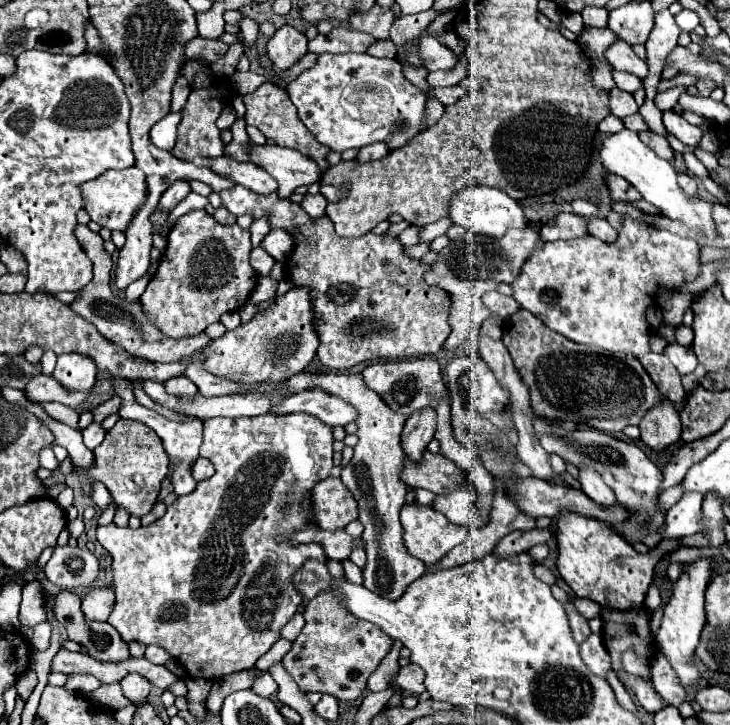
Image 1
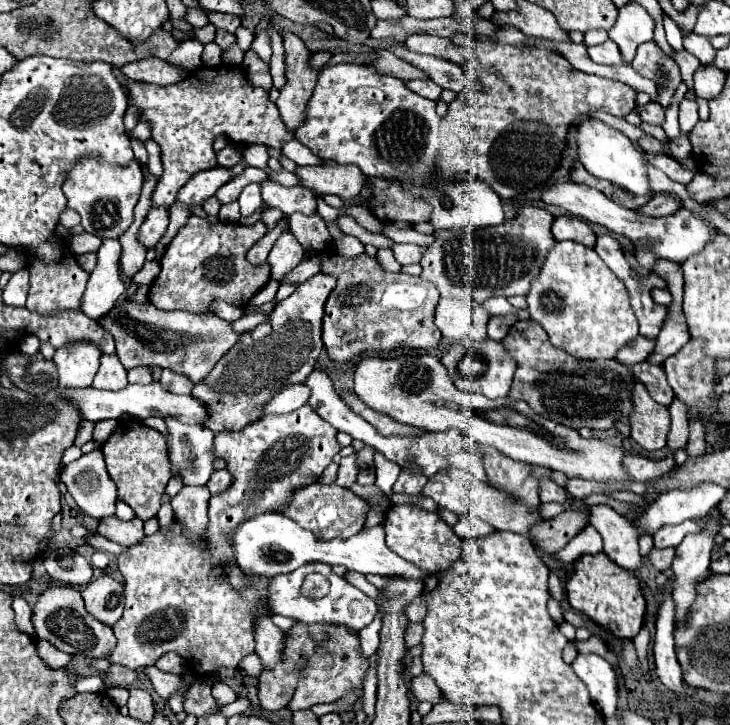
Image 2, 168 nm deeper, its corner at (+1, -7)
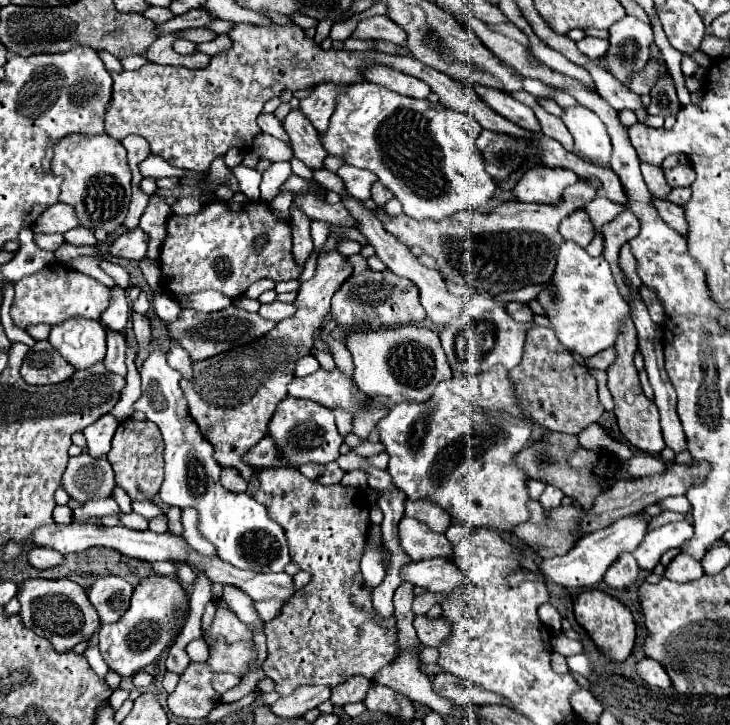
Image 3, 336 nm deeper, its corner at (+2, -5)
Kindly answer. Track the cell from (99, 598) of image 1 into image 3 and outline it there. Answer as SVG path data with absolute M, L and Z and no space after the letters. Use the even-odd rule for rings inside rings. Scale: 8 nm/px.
M119 576L97 578L87 590L89 602L95 606L101 624L117 622L129 608L133 586Z

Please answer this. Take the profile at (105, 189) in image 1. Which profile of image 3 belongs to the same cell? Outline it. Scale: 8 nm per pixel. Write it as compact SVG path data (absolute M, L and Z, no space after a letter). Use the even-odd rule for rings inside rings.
M71 134L59 140L53 152L51 172L63 174L59 202L75 208L83 228L117 232L131 200L131 168L123 144L109 134Z

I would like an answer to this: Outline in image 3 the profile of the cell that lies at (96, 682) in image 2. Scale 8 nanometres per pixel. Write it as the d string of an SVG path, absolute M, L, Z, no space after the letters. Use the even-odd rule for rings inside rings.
M98 645L88 647L84 652L85 657L87 658L92 670L97 672L99 676L105 676L109 672L107 664L103 662Z

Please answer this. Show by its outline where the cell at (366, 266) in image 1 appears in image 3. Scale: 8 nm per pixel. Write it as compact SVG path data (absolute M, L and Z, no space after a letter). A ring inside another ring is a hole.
M361 254L351 256L353 274L351 278L335 292L331 304L331 316L339 326L345 328L387 328L387 326L403 326L403 324L421 324L425 320L425 310L419 302L417 286L407 280L395 276L391 270L373 272L367 268L367 262Z

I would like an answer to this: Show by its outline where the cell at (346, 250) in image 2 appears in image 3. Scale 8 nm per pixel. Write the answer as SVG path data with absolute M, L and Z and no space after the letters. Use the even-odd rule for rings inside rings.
M343 240L337 244L336 248L338 252L349 257L360 253L362 246L358 242L352 240Z

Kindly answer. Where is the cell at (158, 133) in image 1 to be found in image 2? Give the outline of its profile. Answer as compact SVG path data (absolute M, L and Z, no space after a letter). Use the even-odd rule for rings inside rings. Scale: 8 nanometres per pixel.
M148 138L148 140L144 142L144 146L146 146L146 150L148 150L147 168L152 170L152 174L154 174L154 176L162 176L163 167L160 146L158 146L152 138Z

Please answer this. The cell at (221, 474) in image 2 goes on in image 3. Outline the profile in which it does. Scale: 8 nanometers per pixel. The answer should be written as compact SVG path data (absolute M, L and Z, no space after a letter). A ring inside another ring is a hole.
M223 468L223 472L221 472L221 484L223 484L223 488L227 488L231 492L247 492L247 482L233 468Z

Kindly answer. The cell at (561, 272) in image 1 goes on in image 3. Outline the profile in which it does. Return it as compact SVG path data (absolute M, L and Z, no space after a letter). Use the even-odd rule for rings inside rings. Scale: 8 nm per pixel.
M565 240L559 248L553 288L543 290L537 300L545 308L559 342L583 358L613 346L619 334L621 318L629 312L629 304L617 292L605 258L591 258L581 246L569 240Z

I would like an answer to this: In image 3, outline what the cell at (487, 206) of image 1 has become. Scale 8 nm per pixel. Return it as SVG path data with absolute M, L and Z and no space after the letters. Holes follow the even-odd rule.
M361 82L351 84L345 92L339 94L329 130L327 134L321 134L321 142L329 154L343 156L347 164L373 172L379 182L389 188L403 204L403 212L415 220L441 220L465 208L483 212L495 192L495 182L485 172L483 156L475 146L463 146L463 152L459 148L449 148L441 128L445 128L445 108L441 104L407 98L387 88L379 88L377 84Z

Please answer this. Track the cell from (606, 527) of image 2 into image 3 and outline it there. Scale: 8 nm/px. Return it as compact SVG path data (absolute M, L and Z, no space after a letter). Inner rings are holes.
M623 554L607 572L603 582L613 590L625 590L629 588L639 574L639 566L631 554Z

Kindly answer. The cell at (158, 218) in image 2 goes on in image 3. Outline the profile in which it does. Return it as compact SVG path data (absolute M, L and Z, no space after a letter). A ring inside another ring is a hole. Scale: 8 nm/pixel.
M137 228L137 230L121 234L111 244L108 253L112 256L140 261L146 257L148 242L147 234L141 228Z

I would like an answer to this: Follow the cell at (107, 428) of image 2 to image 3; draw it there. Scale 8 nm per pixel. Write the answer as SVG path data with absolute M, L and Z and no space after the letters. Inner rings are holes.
M105 414L87 430L83 430L87 438L87 454L91 454L93 458L107 458L107 452L111 450L111 438L117 426L119 422L111 414Z

